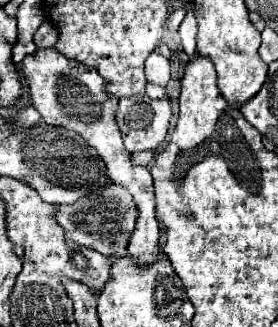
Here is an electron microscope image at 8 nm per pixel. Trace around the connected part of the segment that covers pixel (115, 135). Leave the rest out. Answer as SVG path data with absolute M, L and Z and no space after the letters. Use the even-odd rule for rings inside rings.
M38 48L34 54L28 54L22 60L20 70L30 90L32 106L42 114L44 122L78 132L90 146L100 152L100 158L106 162L110 180L132 194L138 218L126 250L138 258L138 264L150 264L158 254L158 220L154 216L152 174L146 166L134 164L132 154L122 144L120 128L116 124L118 98L106 90L108 82L94 68L86 68L82 62L60 54L56 48Z

